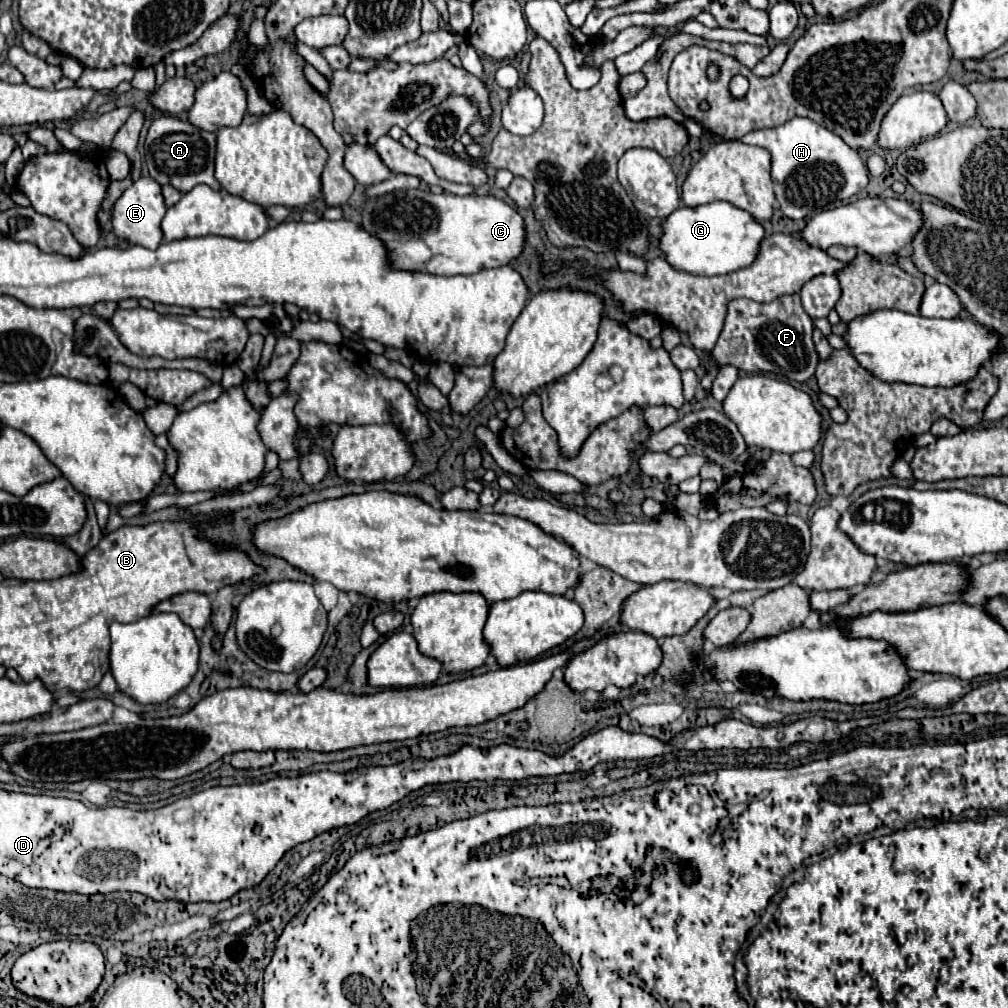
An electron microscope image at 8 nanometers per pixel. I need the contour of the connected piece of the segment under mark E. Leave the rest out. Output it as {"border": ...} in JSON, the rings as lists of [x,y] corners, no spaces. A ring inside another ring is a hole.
{"border":[[[150,175],[136,179],[112,207],[112,231],[114,231],[114,235],[124,237],[124,239],[128,239],[136,245],[148,247],[148,249],[160,247],[160,243],[164,239],[164,231],[160,231],[160,223],[162,223],[166,209],[168,209],[164,203],[164,195],[160,195],[160,191],[162,191],[160,183],[156,183],[156,179],[152,179]]]}

